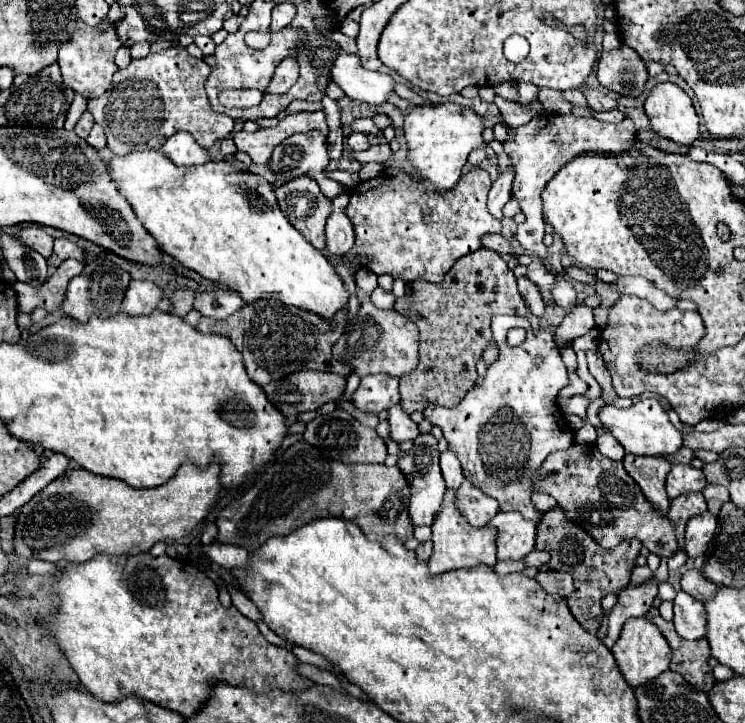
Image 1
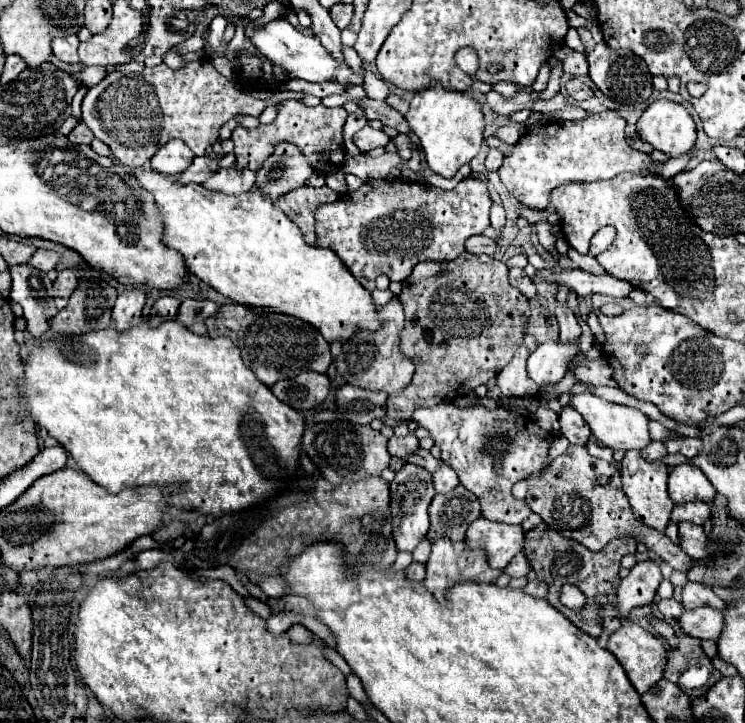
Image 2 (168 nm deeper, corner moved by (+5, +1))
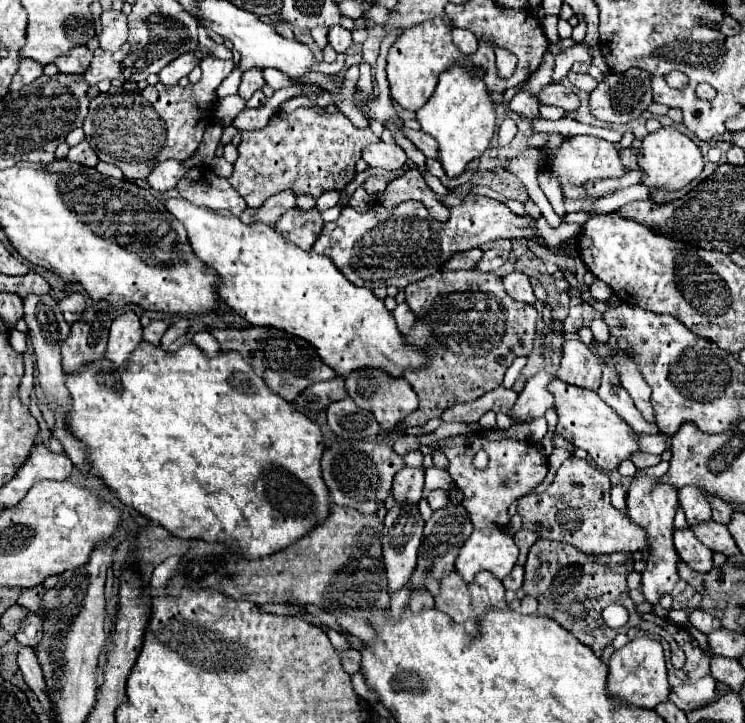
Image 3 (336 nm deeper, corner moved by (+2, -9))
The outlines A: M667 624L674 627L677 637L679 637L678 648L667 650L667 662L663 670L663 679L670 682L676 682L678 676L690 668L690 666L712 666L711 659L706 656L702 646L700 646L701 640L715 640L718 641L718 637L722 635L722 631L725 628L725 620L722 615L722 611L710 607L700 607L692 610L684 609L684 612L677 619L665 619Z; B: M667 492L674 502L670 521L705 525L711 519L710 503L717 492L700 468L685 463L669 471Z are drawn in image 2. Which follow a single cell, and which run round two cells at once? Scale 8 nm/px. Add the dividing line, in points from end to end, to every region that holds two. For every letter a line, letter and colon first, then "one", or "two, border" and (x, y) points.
A: two, border (677, 619), (678, 625), (686, 634), (696, 637), (700, 641)
B: two, border (709, 504), (697, 500), (675, 505)

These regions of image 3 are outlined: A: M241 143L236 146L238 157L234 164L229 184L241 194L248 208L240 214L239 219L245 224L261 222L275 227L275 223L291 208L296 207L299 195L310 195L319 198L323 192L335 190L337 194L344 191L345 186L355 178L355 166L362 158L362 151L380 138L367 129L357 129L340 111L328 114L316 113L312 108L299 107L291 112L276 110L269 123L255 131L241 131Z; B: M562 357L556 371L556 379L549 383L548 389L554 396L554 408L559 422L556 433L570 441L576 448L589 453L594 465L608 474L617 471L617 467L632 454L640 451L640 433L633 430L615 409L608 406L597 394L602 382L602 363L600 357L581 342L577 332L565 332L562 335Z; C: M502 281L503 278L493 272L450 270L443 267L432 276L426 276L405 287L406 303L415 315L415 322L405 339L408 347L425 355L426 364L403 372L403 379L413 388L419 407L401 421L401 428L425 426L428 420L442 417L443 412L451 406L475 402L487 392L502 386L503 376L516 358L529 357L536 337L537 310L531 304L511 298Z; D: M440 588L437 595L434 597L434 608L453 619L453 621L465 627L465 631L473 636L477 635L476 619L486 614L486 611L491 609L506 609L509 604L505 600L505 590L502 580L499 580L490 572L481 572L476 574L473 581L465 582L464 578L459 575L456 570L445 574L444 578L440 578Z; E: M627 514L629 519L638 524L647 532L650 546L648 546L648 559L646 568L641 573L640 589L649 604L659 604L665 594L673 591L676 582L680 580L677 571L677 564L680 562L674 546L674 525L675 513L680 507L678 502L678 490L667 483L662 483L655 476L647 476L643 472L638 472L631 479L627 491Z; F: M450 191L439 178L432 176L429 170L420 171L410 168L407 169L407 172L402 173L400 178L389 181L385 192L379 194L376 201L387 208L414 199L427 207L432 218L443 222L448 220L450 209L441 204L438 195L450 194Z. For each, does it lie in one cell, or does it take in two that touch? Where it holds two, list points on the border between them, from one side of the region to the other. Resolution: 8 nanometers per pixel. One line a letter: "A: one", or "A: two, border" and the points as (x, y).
A: two, border (297, 195), (290, 188), (286, 188), (280, 192), (273, 193), (256, 208), (248, 207)
B: two, border (556, 379), (558, 378), (566, 383), (579, 385), (595, 391)
C: one
D: one
E: one
F: two, border (422, 171), (421, 174), (424, 181), (437, 195)

